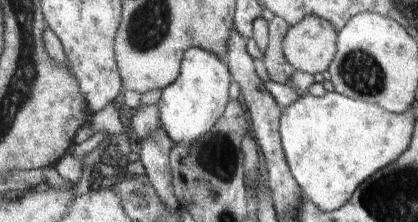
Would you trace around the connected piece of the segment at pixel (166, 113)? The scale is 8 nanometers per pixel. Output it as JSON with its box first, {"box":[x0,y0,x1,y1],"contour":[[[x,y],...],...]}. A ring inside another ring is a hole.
{"box":[157,48,234,146],"contour":[[[189,48],[183,56],[182,72],[179,79],[162,90],[162,98],[157,105],[160,111],[160,126],[169,134],[174,146],[191,146],[203,134],[211,131],[223,119],[227,106],[231,103],[229,86],[234,83],[230,67],[213,52],[203,48]]]}

